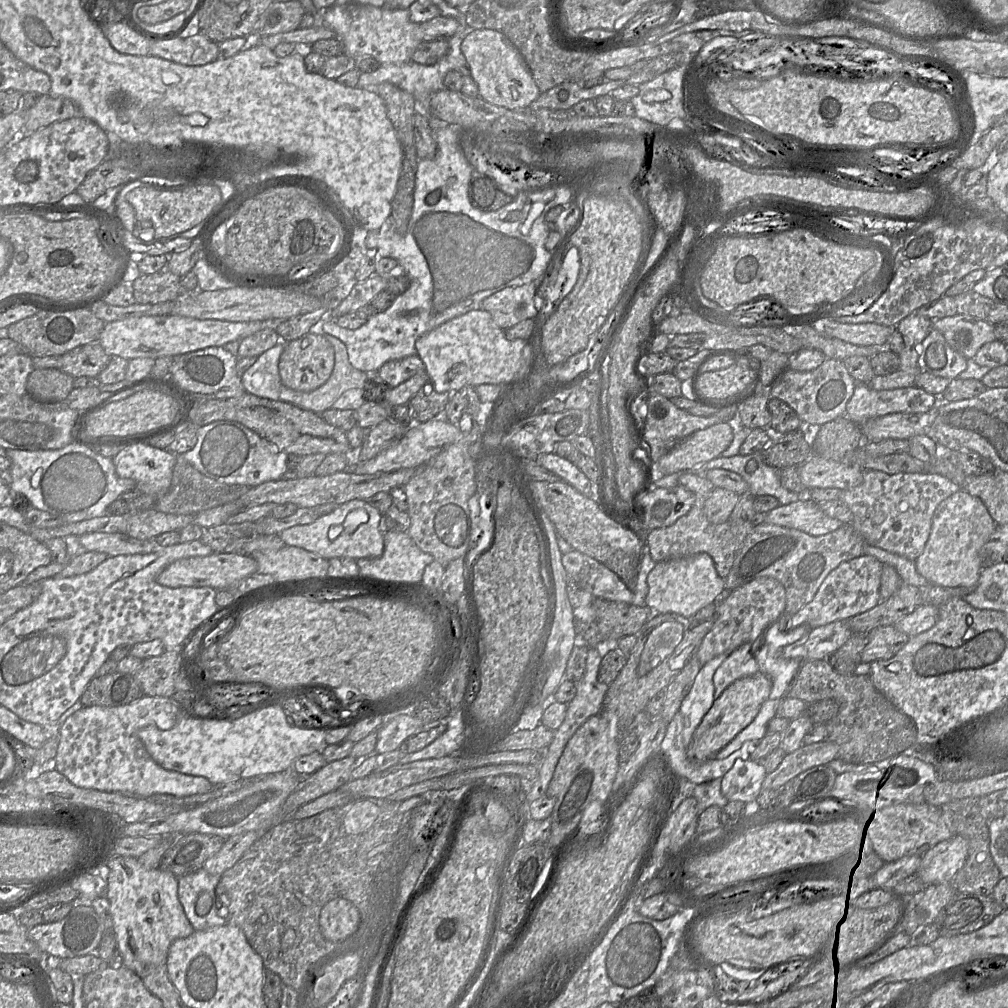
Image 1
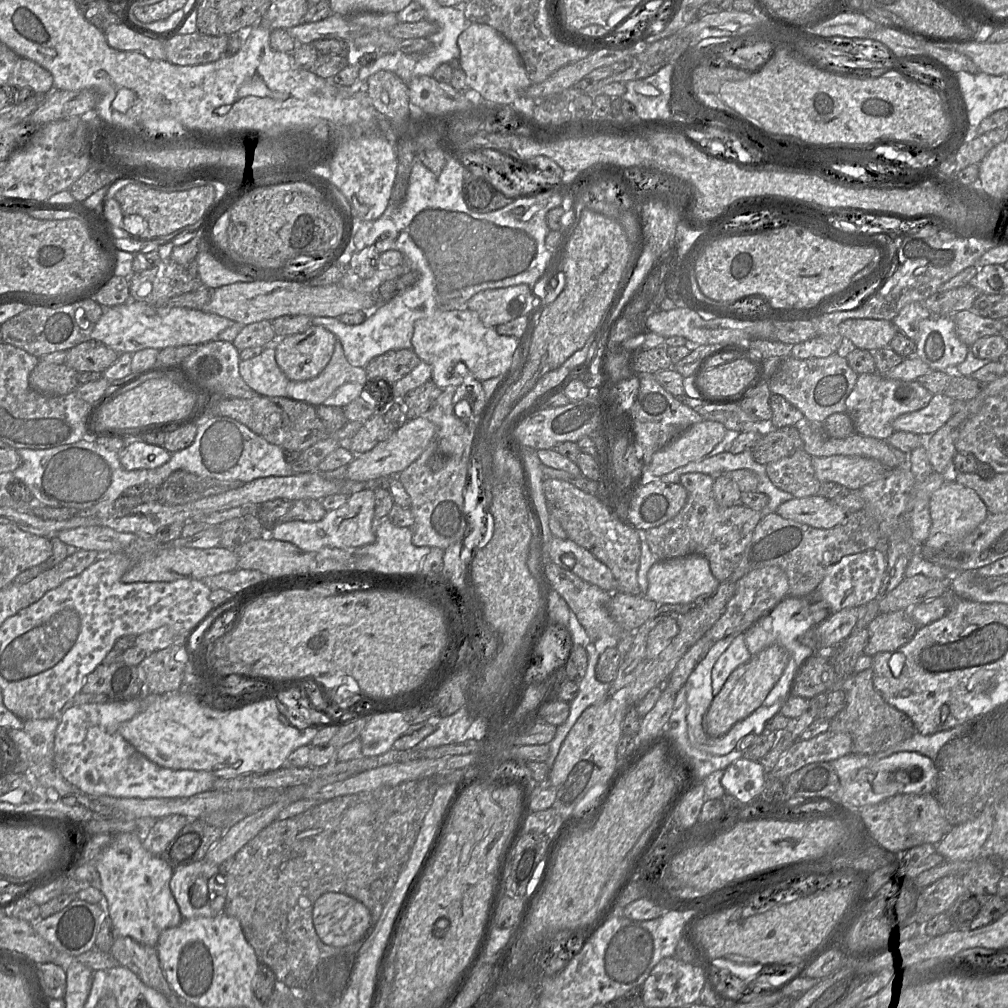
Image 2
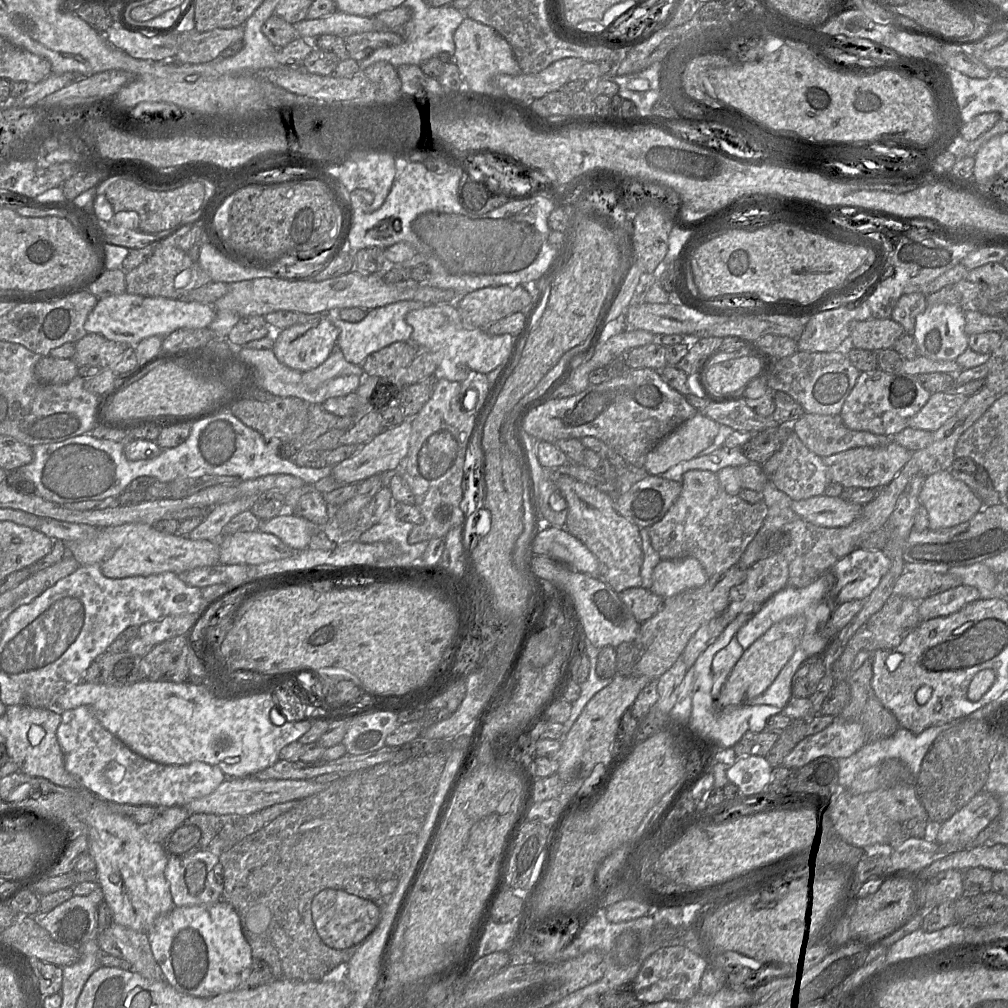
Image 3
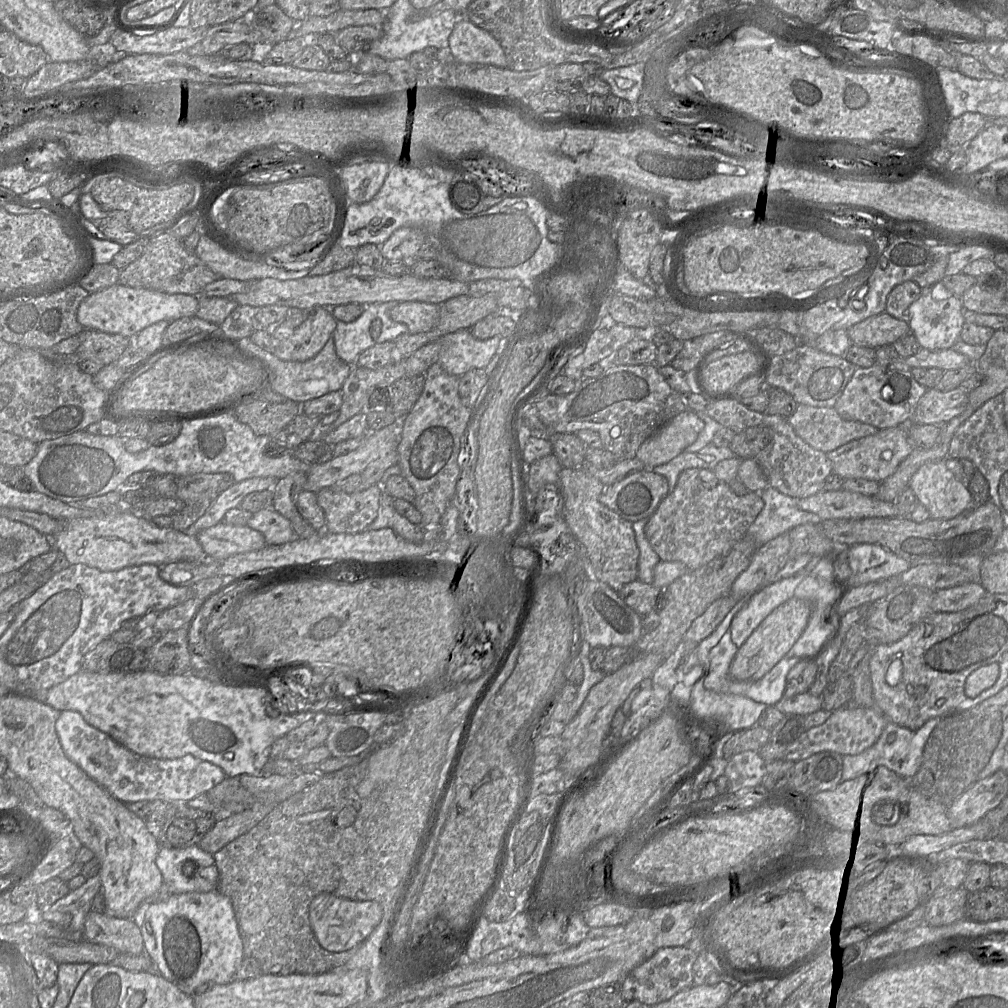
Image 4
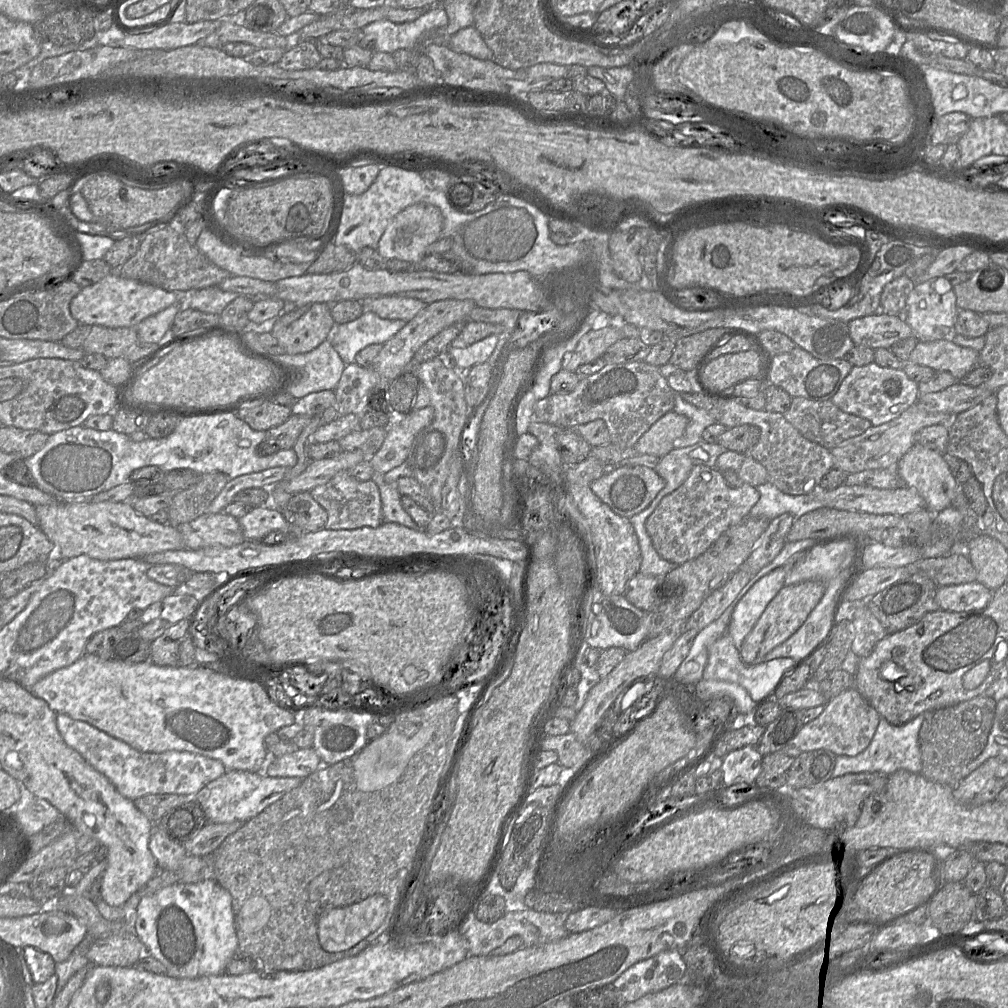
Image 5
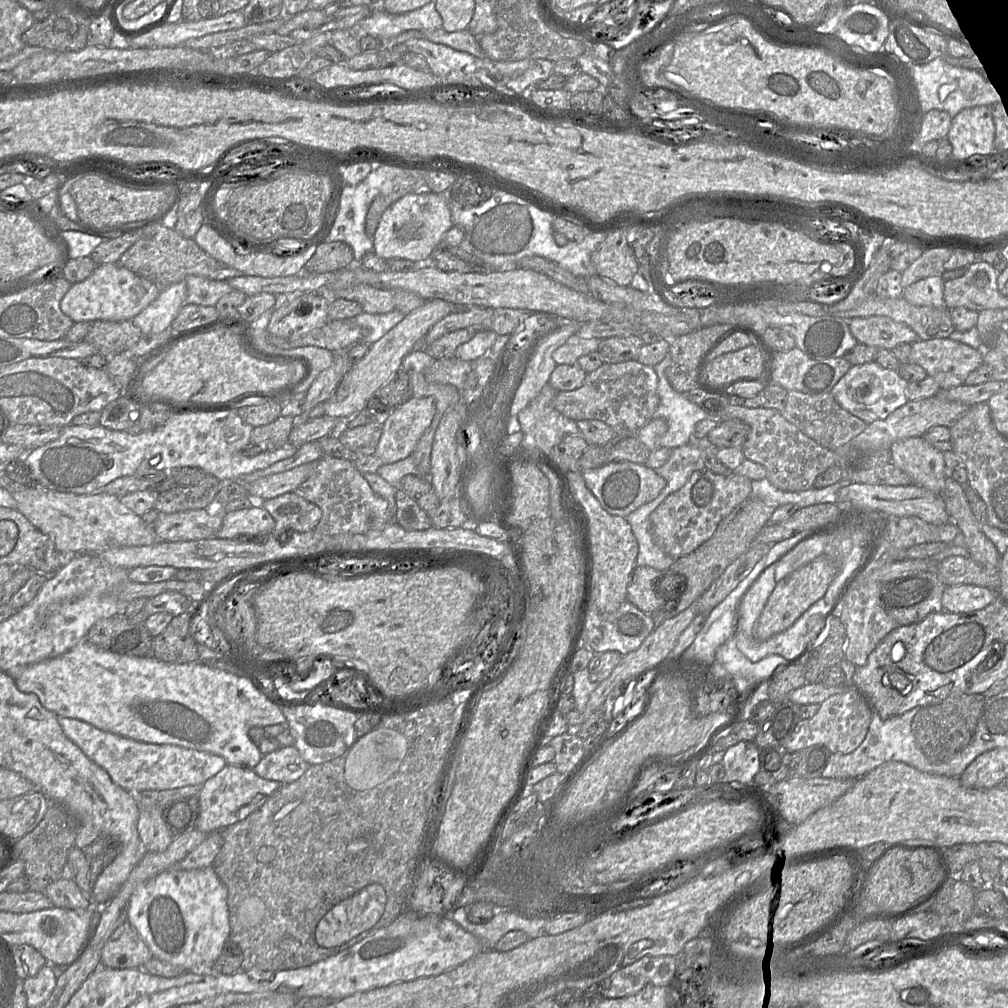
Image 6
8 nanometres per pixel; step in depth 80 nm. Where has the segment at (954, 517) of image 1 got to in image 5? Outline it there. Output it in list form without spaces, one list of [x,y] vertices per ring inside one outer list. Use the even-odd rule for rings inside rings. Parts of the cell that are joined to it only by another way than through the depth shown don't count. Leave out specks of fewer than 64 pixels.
[[[914,443],[898,461],[896,471],[902,480],[902,485],[915,489],[925,500],[927,509],[932,514],[936,514],[950,507],[956,489],[959,485],[962,485],[959,484],[952,475],[942,453],[917,443]]]

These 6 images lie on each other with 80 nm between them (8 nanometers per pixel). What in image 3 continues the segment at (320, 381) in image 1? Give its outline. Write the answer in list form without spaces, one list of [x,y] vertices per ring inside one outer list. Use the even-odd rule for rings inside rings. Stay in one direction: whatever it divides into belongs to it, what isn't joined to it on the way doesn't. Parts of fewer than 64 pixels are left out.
[[[327,316],[274,331],[273,352],[284,365],[307,372],[327,360],[337,345],[339,329]]]

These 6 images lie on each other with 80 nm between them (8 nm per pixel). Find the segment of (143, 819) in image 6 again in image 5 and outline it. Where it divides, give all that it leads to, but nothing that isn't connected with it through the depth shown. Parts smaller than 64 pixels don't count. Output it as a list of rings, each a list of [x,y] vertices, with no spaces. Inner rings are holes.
[[[157,824],[153,825],[149,849],[159,869],[176,873],[179,883],[197,883],[204,880],[201,870],[207,866],[208,860],[189,855],[183,844],[170,838]]]

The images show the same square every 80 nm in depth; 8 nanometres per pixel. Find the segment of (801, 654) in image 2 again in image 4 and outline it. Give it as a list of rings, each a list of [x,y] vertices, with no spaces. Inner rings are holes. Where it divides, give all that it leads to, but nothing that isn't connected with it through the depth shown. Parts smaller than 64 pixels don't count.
[[[791,598],[776,607],[740,648],[734,644],[728,630],[709,653],[705,688],[714,692],[741,695],[774,706],[784,695],[788,672],[801,660],[799,656],[787,655],[805,631],[810,614],[810,602]]]

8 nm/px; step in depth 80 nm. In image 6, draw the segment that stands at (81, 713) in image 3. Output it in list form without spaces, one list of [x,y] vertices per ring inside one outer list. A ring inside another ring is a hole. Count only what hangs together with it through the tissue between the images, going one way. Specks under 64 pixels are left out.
[[[58,716],[58,722],[69,740],[103,768],[115,784],[131,794],[139,794],[146,790],[169,790],[203,785],[228,764],[219,755],[177,745],[136,741],[103,731],[79,719]]]

